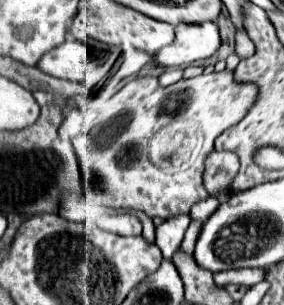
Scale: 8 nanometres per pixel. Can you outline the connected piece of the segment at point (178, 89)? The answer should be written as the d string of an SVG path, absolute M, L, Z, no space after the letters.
M220 71L210 75L198 75L192 79L180 79L174 85L162 87L158 77L136 77L126 83L100 111L98 123L90 123L92 129L74 139L84 175L96 171L100 185L94 189L88 185L88 199L102 207L130 207L140 209L148 217L176 217L176 213L190 213L190 207L208 197L202 185L204 159L214 149L214 139L242 121L250 107L258 101L258 89L252 83L236 83L234 71Z

